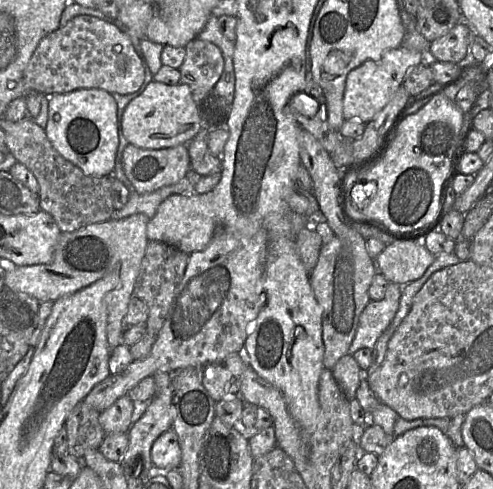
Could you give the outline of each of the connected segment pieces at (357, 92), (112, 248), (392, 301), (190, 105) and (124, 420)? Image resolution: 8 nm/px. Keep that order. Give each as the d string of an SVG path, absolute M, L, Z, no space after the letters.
M400 46L386 51L377 60L367 60L349 72L343 97L345 120L370 122L392 99L409 71L421 64L422 53Z
M134 214L120 220L108 219L90 224L73 232L62 232L53 260L49 264L9 267L4 281L5 288L42 301L55 302L95 283L112 271L119 271L117 286L105 296L107 340L111 350L123 343L125 316L149 241L147 238L149 221L144 214Z
M389 282L382 300L370 300L361 313L348 354L352 355L361 348L373 350L377 340L388 328L398 310L401 290L400 284Z
M152 80L140 95L128 103L122 115L122 130L127 141L150 150L187 145L205 125L203 109L195 102L190 86L183 83L169 85Z
M127 394L100 412L99 423L106 434L127 433L133 424L134 412L135 404Z

